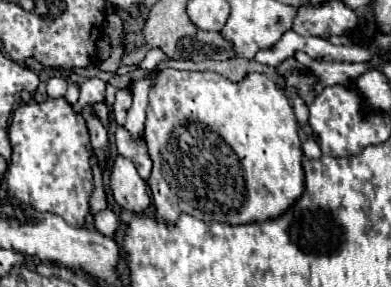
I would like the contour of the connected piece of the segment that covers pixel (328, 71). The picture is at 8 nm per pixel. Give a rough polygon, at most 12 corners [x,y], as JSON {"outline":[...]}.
{"outline":[[304,52],[296,60],[312,68],[320,92],[332,84],[348,84],[362,72],[366,64],[322,62]]}

